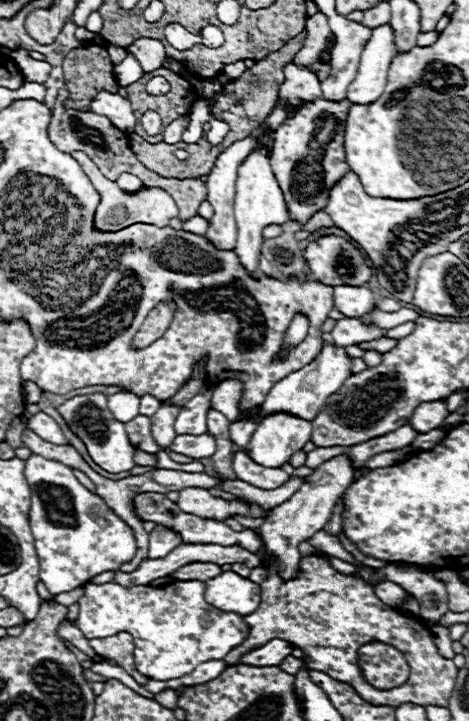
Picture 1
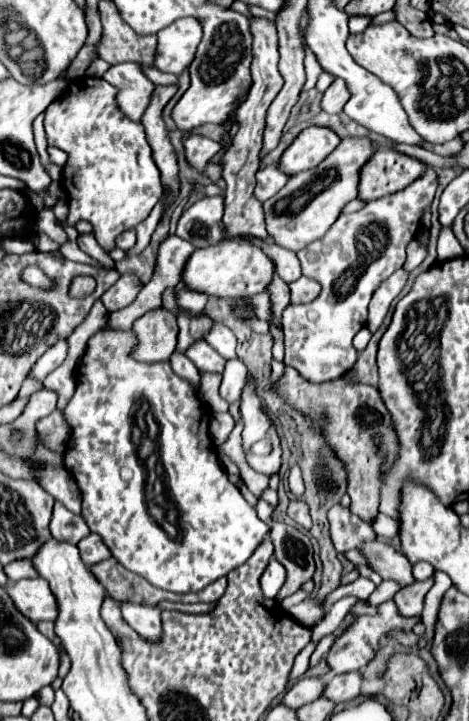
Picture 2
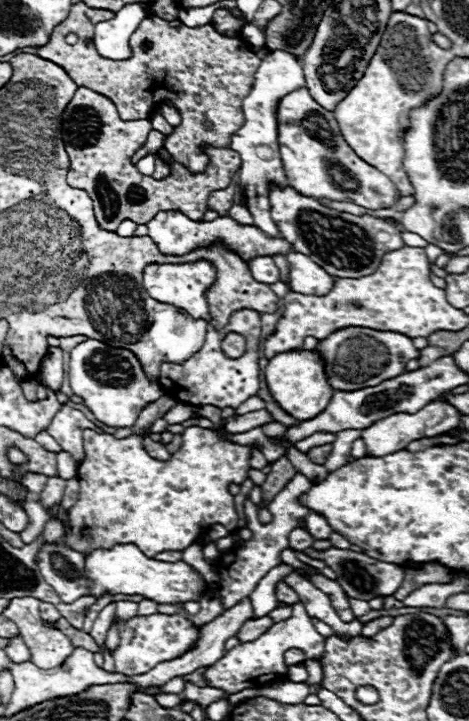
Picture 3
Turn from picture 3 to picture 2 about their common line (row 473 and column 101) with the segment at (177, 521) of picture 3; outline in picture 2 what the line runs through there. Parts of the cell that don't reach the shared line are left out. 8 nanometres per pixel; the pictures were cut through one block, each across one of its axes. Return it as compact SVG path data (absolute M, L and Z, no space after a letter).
M82 76L82 80L70 82L70 86L64 92L68 96L54 100L46 108L44 128L48 144L68 152L68 162L62 172L62 186L70 202L70 216L67 223L75 226L79 220L90 222L94 226L94 234L100 248L110 252L116 248L116 236L136 228L136 224L140 224L150 214L154 204L160 200L162 196L160 170L152 160L152 148L146 140L144 126L140 122L130 120L116 108L114 88L106 80Z

